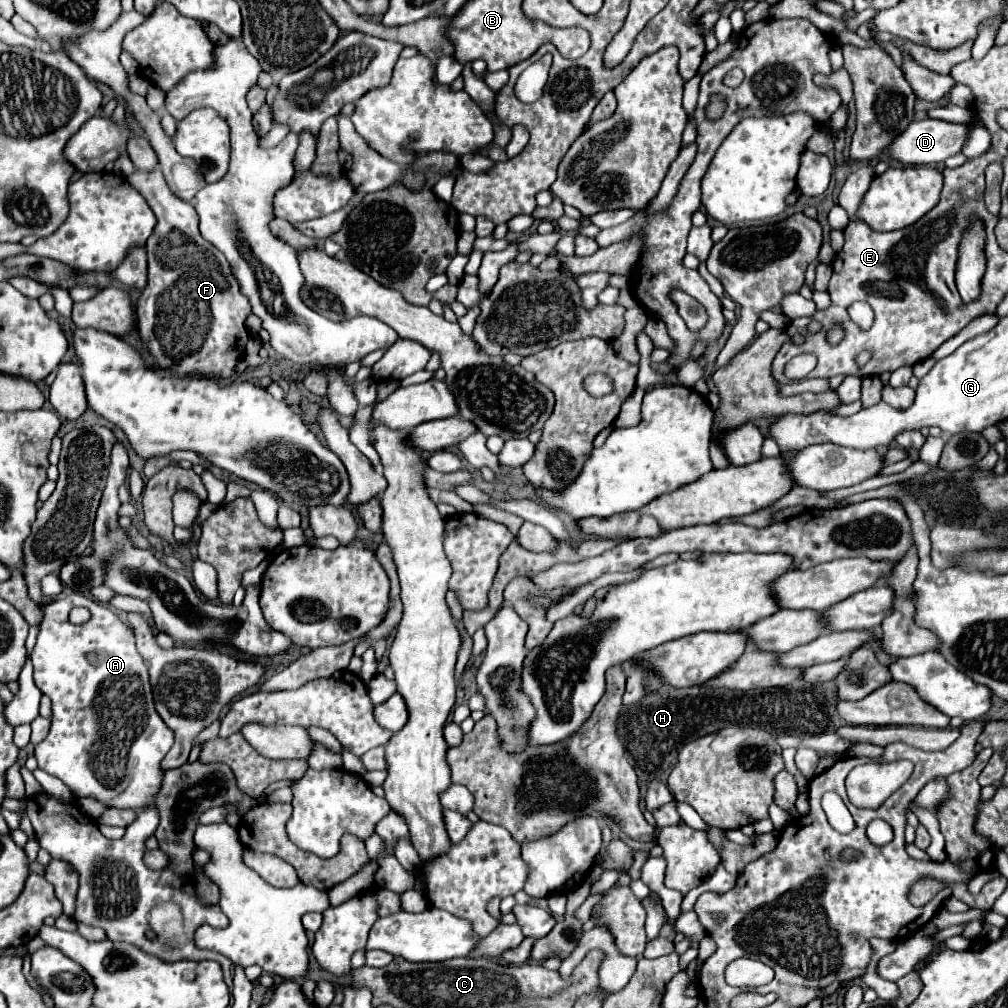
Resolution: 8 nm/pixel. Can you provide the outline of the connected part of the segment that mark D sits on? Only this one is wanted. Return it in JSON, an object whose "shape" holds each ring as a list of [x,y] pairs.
{"shape":[[[926,118],[920,122],[912,122],[910,128],[906,128],[906,132],[898,136],[898,140],[890,146],[890,154],[894,160],[900,160],[904,164],[936,164],[962,152],[968,132],[970,132],[968,124],[952,124],[944,120]]]}

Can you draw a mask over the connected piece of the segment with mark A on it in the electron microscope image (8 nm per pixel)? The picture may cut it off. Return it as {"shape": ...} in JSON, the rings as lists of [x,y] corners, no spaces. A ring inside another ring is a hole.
{"shape":[[[70,592],[44,606],[44,620],[30,660],[34,664],[34,682],[52,700],[54,712],[48,736],[36,746],[38,768],[60,778],[76,798],[94,798],[118,810],[144,810],[154,806],[154,796],[164,776],[160,762],[174,744],[174,732],[154,708],[148,668],[136,650],[132,628],[104,604],[86,598],[82,592]],[[74,606],[88,608],[92,618],[82,626],[70,624],[68,612]]]}

